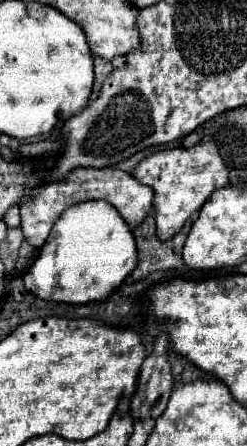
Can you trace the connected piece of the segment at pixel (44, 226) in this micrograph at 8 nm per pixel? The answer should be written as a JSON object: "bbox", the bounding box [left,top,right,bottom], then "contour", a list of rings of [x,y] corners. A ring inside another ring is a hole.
{"bbox":[20,166,154,248],"contour":[[[106,166],[106,168],[74,168],[72,172],[68,172],[66,178],[62,180],[48,180],[44,186],[36,188],[26,202],[20,206],[20,216],[22,216],[22,234],[26,238],[26,242],[30,242],[34,248],[40,248],[54,222],[60,218],[60,214],[78,202],[86,202],[86,200],[106,200],[108,204],[112,204],[120,216],[132,226],[136,228],[148,214],[148,210],[152,208],[152,196],[154,192],[144,186],[142,182],[138,182],[136,178],[132,178],[132,174],[120,170],[118,166]]]}

